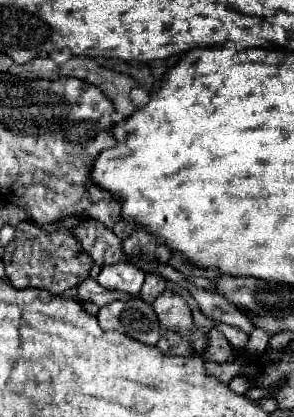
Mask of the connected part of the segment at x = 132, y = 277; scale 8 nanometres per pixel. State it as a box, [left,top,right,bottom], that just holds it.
[97,263,145,295]

